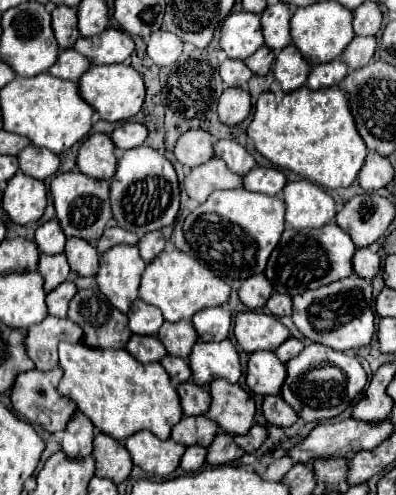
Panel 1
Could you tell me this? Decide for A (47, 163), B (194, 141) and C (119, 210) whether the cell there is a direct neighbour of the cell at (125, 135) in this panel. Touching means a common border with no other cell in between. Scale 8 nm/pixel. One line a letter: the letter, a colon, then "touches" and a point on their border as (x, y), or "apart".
A: apart
B: apart
C: touches (132, 147)

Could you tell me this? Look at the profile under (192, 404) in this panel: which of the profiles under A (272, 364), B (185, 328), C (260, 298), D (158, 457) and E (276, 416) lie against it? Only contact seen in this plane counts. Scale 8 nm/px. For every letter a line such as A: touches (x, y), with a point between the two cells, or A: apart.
A: apart
B: apart
C: apart
D: apart
E: apart

